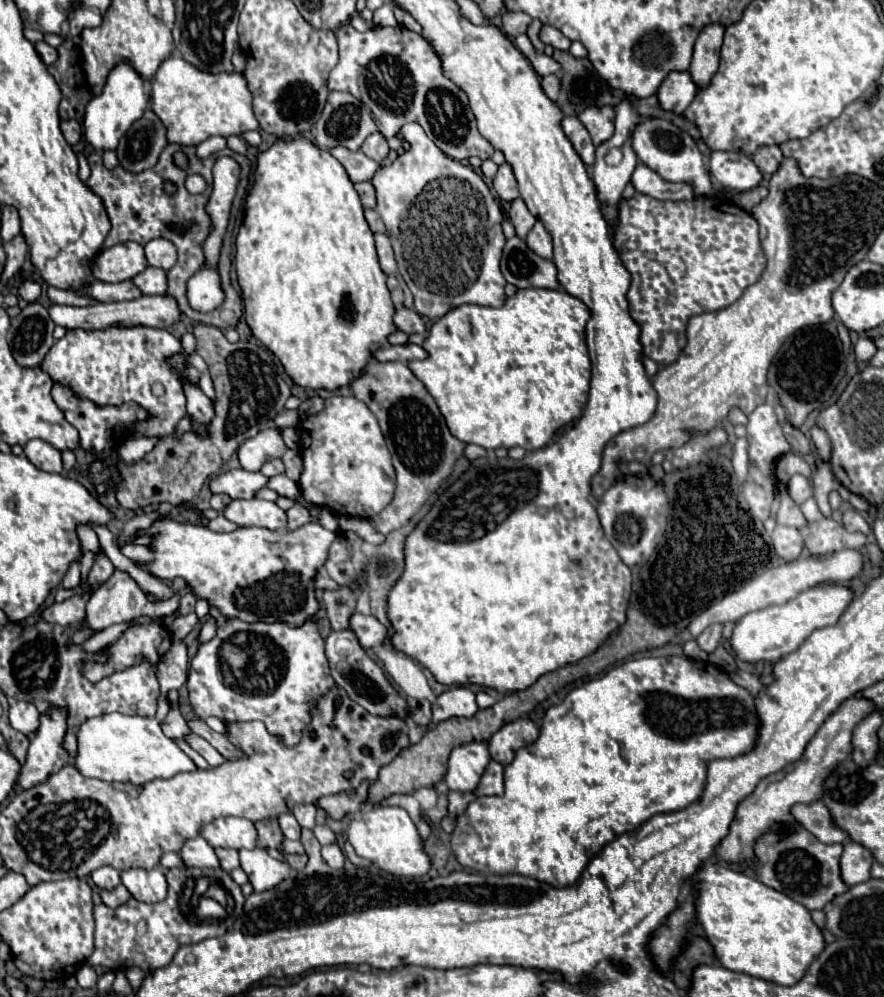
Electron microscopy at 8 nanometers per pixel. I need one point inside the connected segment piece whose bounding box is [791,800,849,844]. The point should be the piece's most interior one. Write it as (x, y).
(815, 817)

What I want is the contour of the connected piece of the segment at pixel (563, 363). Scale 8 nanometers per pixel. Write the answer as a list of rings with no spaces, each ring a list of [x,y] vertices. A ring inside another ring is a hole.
[[[527,288],[527,290],[517,290],[515,296],[507,298],[505,304],[501,308],[491,308],[491,306],[477,306],[477,304],[461,304],[457,308],[453,308],[449,314],[445,314],[443,318],[439,318],[431,330],[427,340],[423,342],[423,348],[429,352],[429,358],[421,360],[421,362],[411,362],[409,368],[411,372],[425,384],[425,388],[431,392],[431,396],[435,398],[435,402],[441,408],[441,414],[447,420],[447,426],[451,430],[451,434],[467,444],[479,444],[487,450],[491,448],[513,448],[513,446],[521,446],[527,452],[531,450],[539,450],[543,448],[551,436],[571,424],[573,420],[577,420],[587,404],[587,396],[589,396],[589,382],[591,382],[591,360],[589,360],[589,352],[587,352],[587,344],[585,344],[585,324],[591,318],[589,308],[575,296],[561,292],[561,290],[543,290],[543,288]]]

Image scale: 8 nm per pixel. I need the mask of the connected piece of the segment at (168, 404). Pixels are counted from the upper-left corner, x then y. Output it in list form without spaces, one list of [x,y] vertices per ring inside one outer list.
[[[113,326],[105,330],[73,330],[67,332],[61,340],[57,340],[47,356],[41,362],[41,370],[47,372],[53,382],[61,384],[63,388],[69,388],[77,398],[91,400],[97,406],[121,406],[125,402],[137,402],[145,412],[147,420],[137,420],[127,428],[127,438],[141,438],[141,436],[155,436],[163,438],[175,432],[179,420],[185,416],[185,392],[183,382],[189,382],[193,386],[199,384],[199,370],[185,362],[185,366],[179,370],[171,366],[167,360],[175,354],[181,354],[181,342],[165,328],[149,328],[149,326]]]

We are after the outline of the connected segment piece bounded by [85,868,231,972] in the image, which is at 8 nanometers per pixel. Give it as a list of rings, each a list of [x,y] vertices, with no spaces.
[[[171,868],[167,870],[169,892],[163,902],[145,904],[131,898],[119,908],[107,908],[105,904],[95,906],[95,950],[85,960],[87,966],[105,966],[105,968],[131,968],[137,966],[145,972],[167,966],[179,946],[195,944],[205,938],[223,936],[229,926],[227,920],[199,920],[197,908],[191,904],[191,894],[195,892],[195,880],[207,878],[203,870],[195,868]]]

